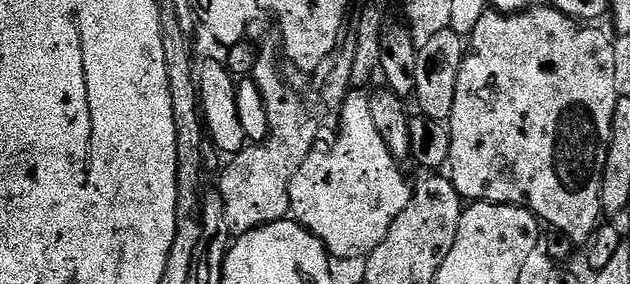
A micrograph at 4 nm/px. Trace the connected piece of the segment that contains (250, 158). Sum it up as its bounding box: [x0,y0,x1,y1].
[216,47,320,237]

